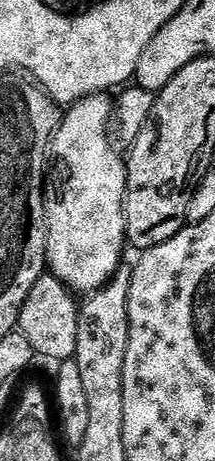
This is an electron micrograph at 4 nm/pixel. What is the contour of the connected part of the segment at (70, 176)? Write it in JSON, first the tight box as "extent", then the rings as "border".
{"extent":[44,93,128,293],"border":[[[103,93],[101,95],[90,95],[87,97],[87,99],[81,99],[79,103],[73,104],[69,108],[70,111],[61,116],[60,119],[60,126],[57,131],[54,132],[54,139],[50,142],[50,153],[52,156],[52,166],[49,168],[48,171],[48,182],[46,184],[46,190],[44,192],[46,197],[46,263],[48,264],[49,270],[54,274],[55,277],[57,277],[60,282],[66,284],[67,287],[73,289],[75,292],[81,293],[81,291],[86,291],[85,293],[93,293],[96,291],[102,290],[103,287],[106,286],[107,283],[110,282],[111,279],[114,278],[116,272],[119,270],[120,264],[118,262],[122,259],[122,250],[127,250],[128,247],[128,240],[126,237],[126,163],[124,162],[123,156],[122,159],[120,156],[117,155],[116,152],[114,152],[114,143],[112,140],[110,140],[110,121],[112,125],[112,120],[115,118],[116,115],[116,107],[115,104],[112,102],[112,99],[110,101],[111,96],[109,94]]]}

